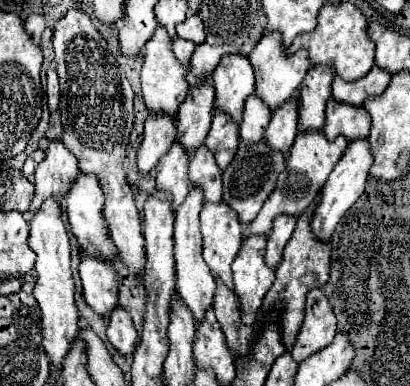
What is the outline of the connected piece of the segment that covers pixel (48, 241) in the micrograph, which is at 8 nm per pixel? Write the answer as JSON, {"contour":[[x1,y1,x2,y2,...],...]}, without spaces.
{"contour":[[45,199,35,217,29,223,29,247,35,251,35,299,41,307,41,323,43,323,43,347,51,359,53,365,61,365,65,359,65,351,69,351,69,345,73,343,77,329,79,329,79,313,73,299,73,275,69,265,69,235,65,231,63,219,61,219,61,205,57,199]]}

